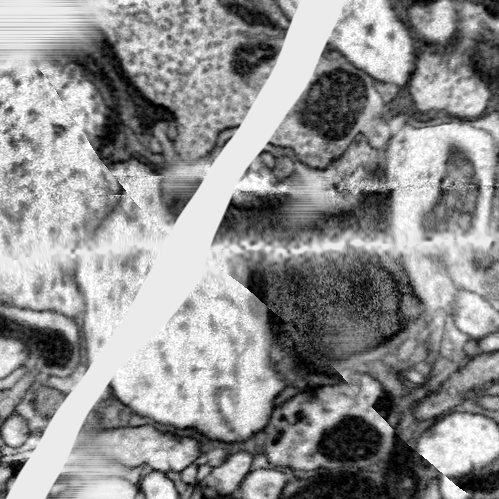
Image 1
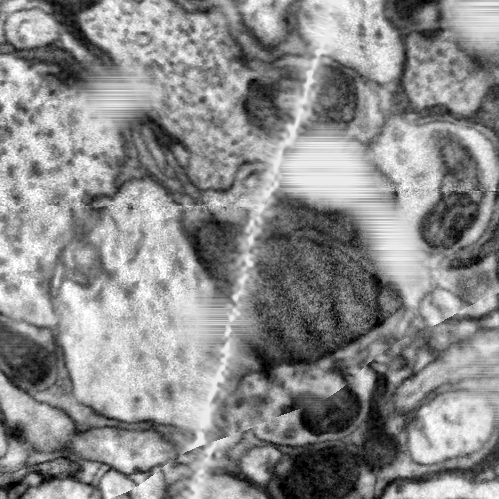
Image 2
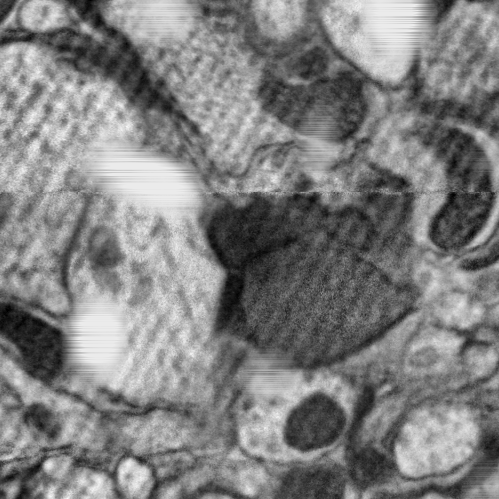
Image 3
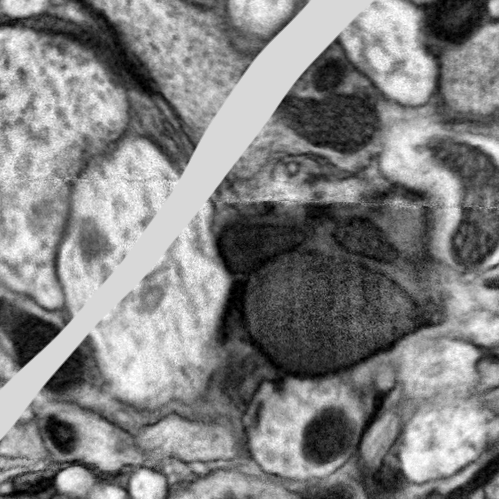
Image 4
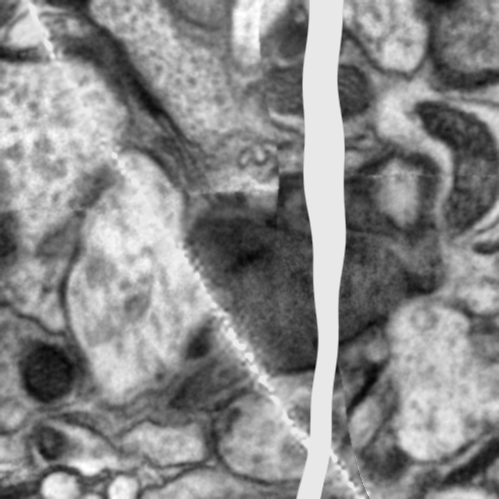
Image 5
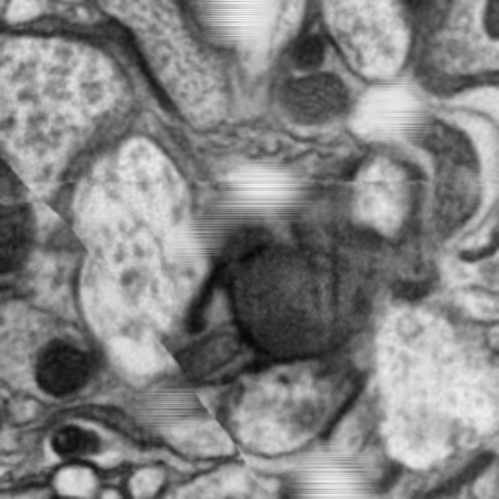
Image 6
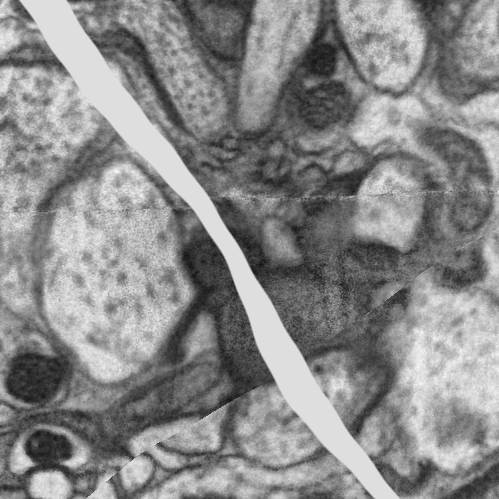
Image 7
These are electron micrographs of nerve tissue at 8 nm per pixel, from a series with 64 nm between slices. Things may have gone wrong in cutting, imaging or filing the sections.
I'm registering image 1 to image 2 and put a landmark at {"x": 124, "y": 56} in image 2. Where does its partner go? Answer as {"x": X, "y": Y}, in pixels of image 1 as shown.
{"x": 118, "y": 31}

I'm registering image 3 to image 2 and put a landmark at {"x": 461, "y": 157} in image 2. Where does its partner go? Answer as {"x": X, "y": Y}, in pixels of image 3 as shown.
{"x": 471, "y": 158}

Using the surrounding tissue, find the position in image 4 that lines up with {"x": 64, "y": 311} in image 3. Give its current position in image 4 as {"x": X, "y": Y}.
{"x": 57, "y": 305}

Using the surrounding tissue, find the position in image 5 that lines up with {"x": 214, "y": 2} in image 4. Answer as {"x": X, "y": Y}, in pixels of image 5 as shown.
{"x": 219, "y": 22}

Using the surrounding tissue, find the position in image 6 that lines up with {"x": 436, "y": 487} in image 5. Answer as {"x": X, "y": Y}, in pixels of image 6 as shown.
{"x": 424, "y": 495}

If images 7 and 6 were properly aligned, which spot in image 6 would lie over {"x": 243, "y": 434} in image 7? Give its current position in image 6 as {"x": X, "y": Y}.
{"x": 239, "y": 421}

